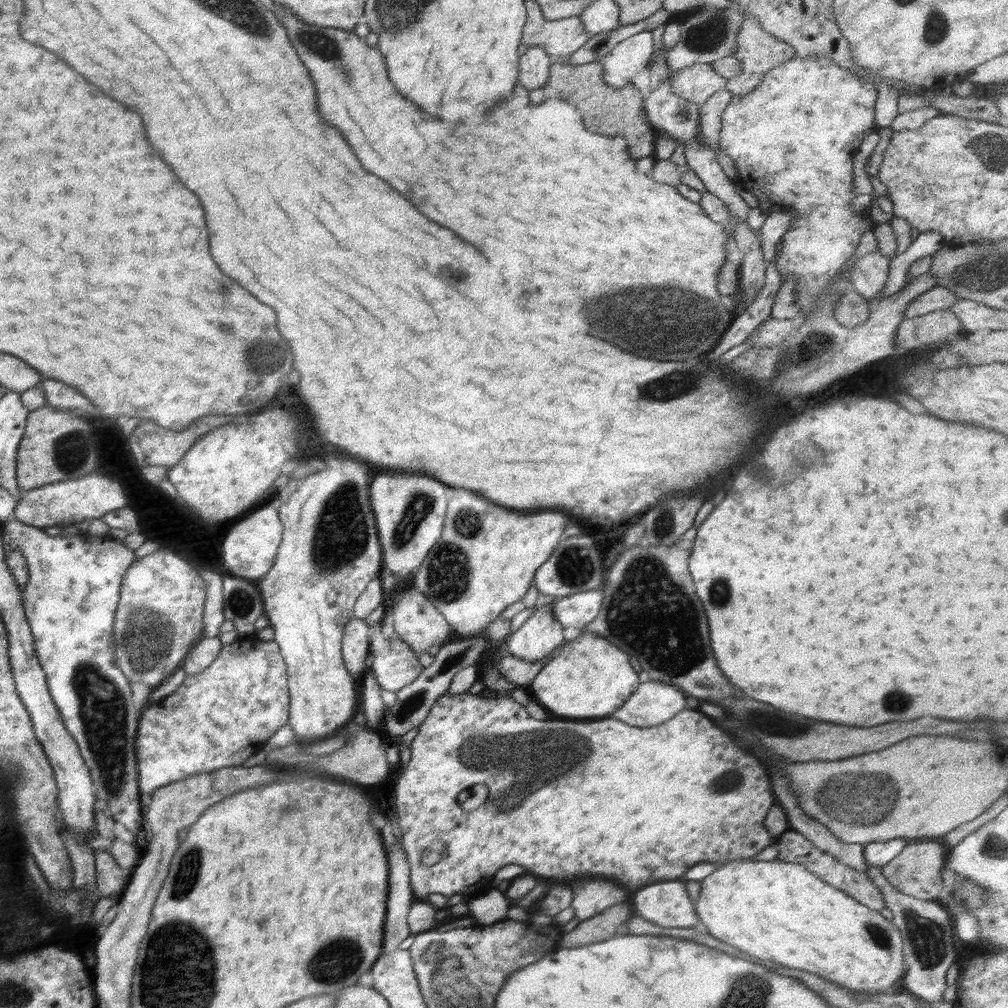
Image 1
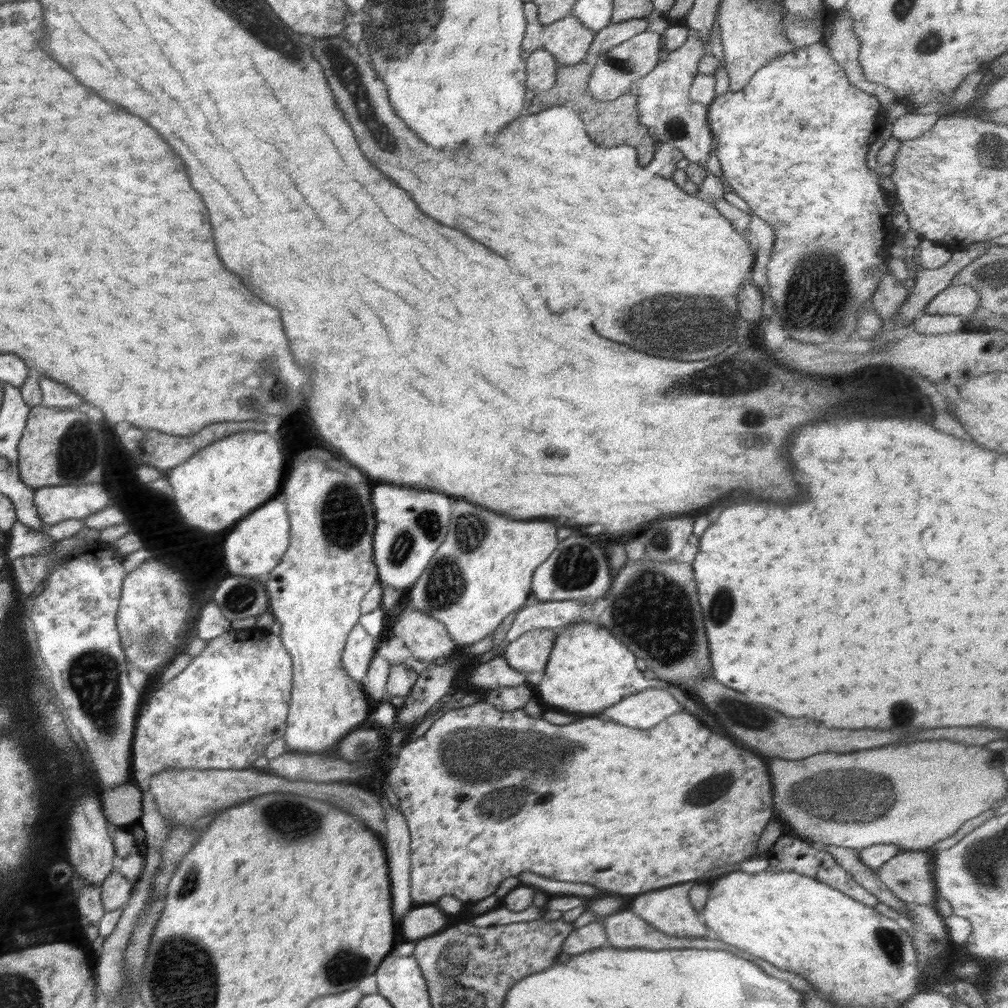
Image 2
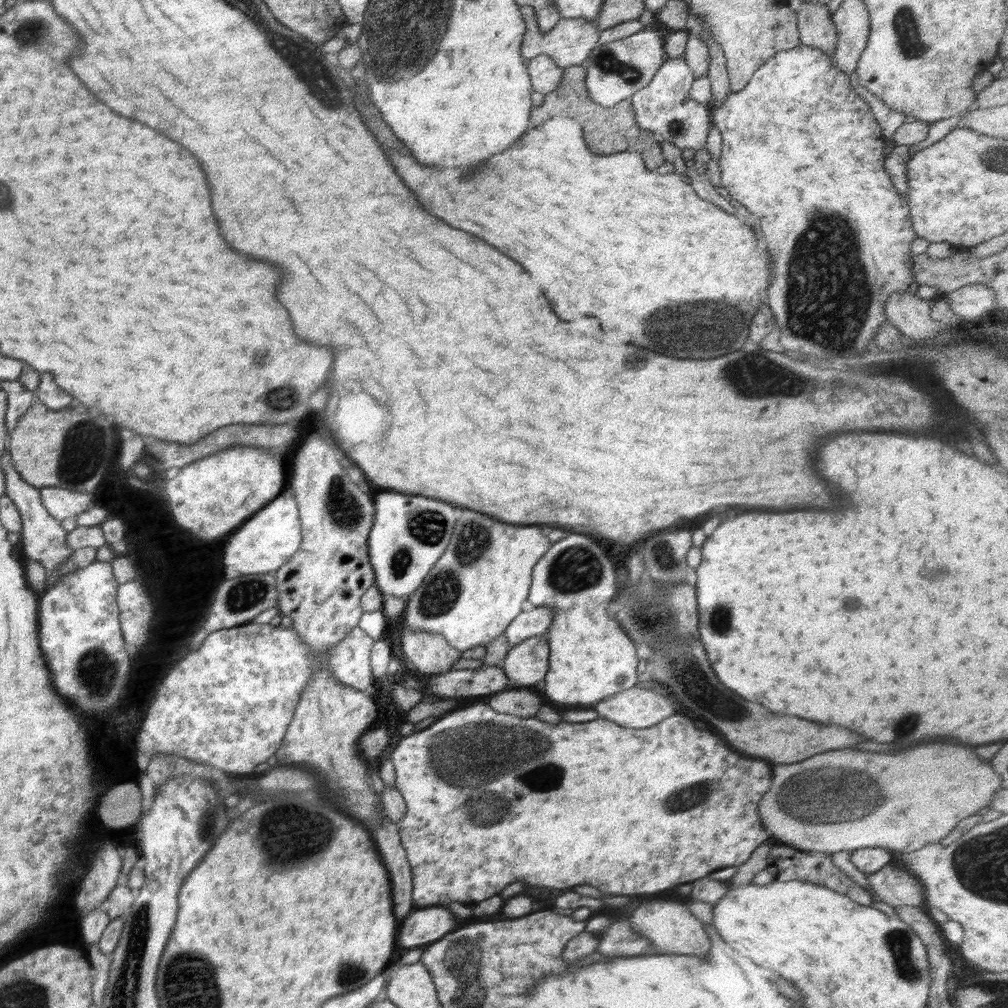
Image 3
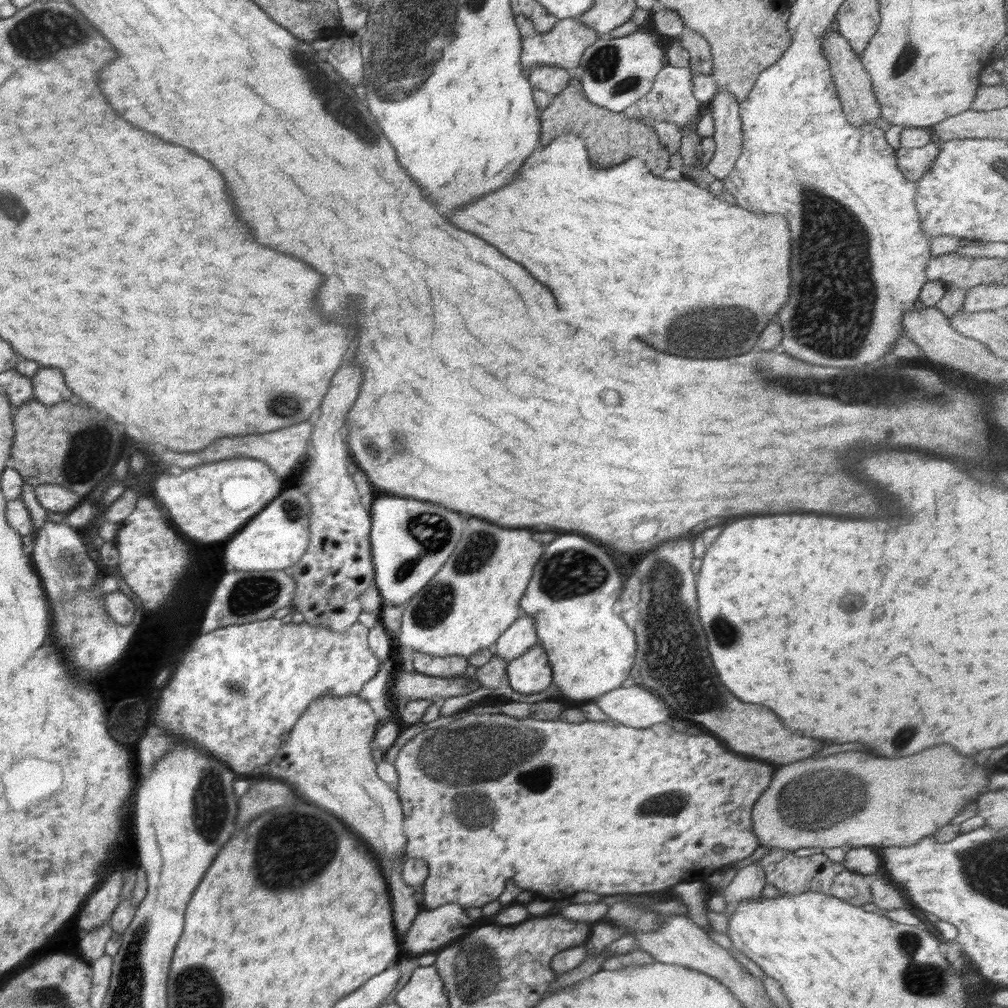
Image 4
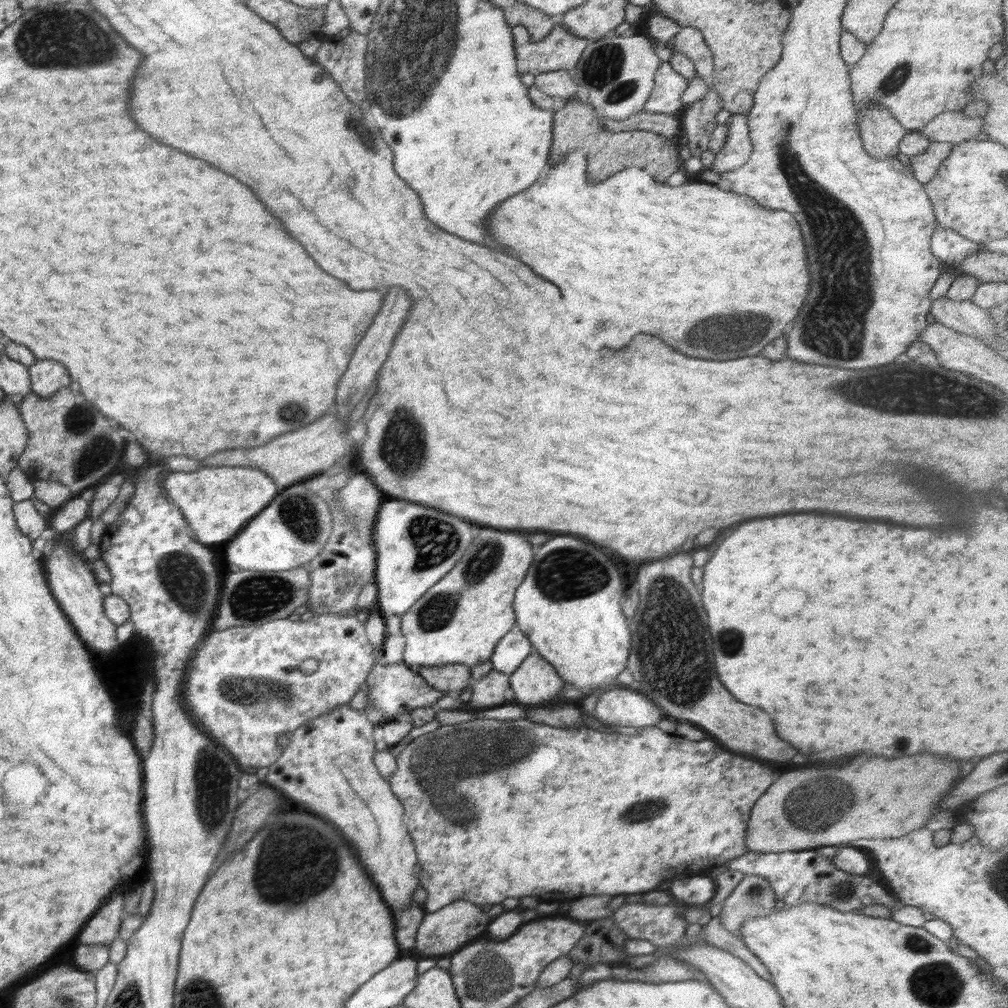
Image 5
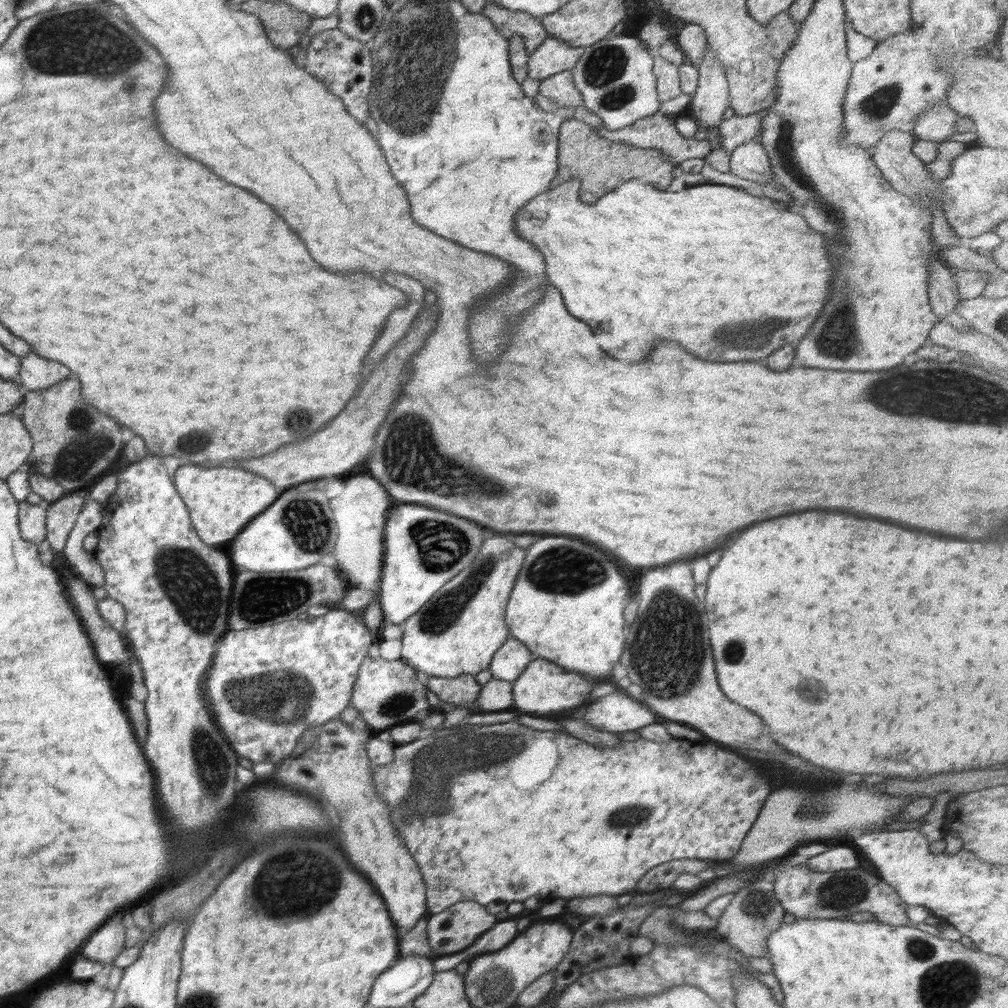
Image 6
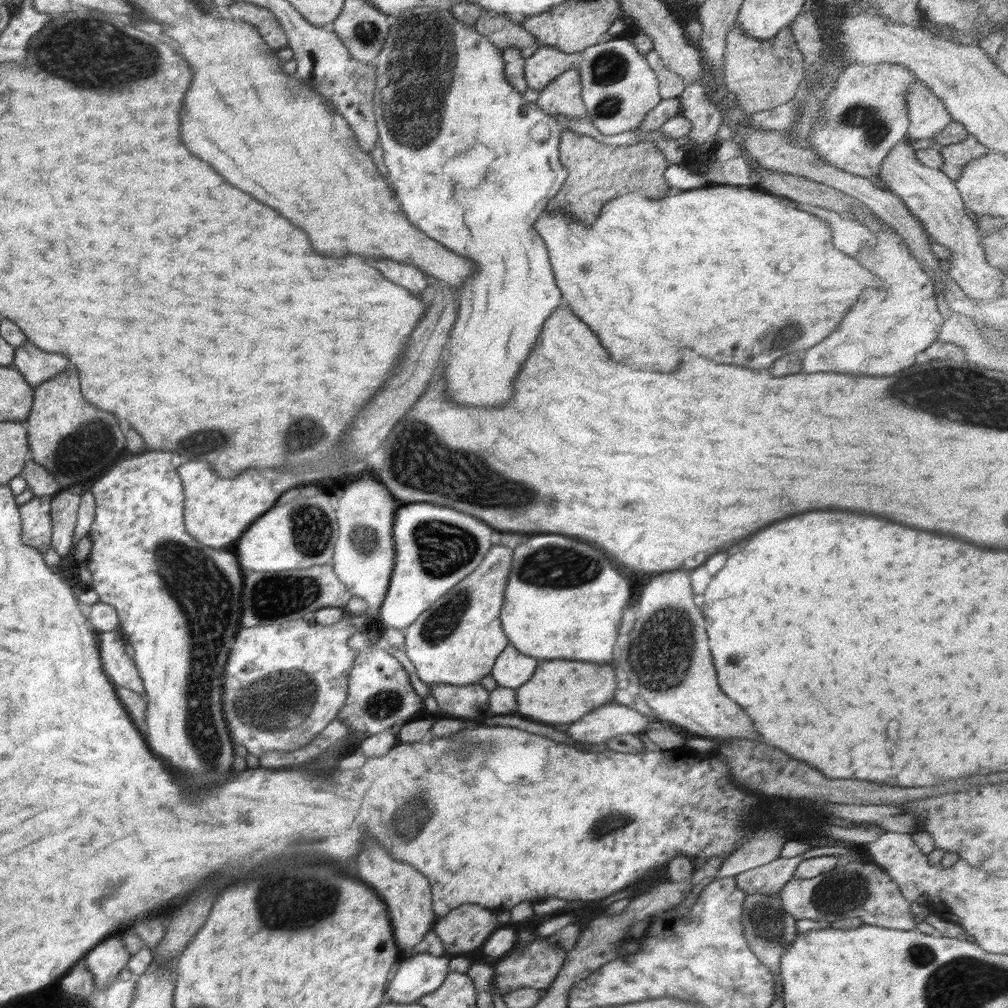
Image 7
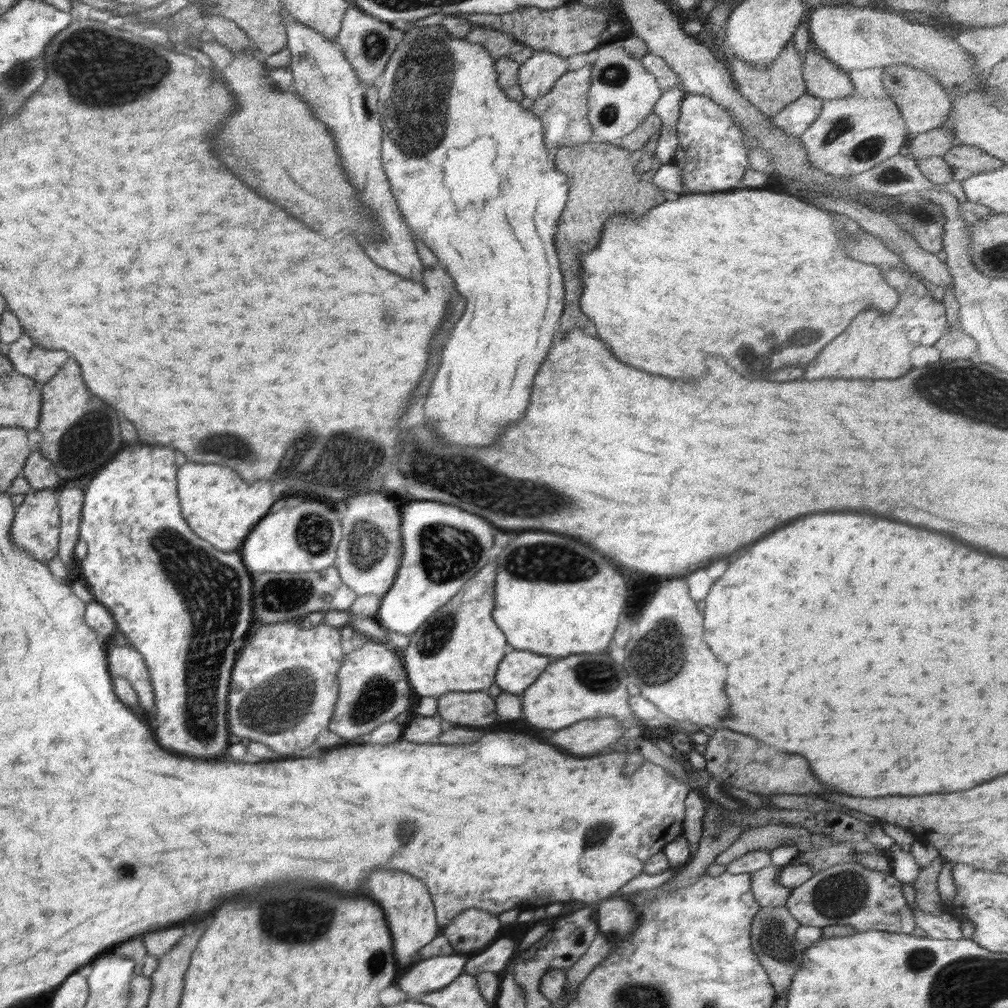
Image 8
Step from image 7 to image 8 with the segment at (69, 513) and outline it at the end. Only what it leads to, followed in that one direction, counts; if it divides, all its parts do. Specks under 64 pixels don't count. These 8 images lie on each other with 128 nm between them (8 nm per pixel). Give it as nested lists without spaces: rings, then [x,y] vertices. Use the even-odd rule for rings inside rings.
[[[60,488],[58,507],[60,511],[60,546],[58,546],[58,558],[64,566],[72,564],[75,557],[75,546],[79,541],[81,524],[81,512],[83,508],[84,490],[74,488]]]

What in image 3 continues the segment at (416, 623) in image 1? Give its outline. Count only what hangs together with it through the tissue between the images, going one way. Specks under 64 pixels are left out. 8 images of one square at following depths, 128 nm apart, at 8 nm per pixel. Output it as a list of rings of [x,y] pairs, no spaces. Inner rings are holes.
[[[404,628],[401,645],[411,668],[424,674],[448,672],[462,656],[462,651],[450,646],[440,634],[411,632]]]

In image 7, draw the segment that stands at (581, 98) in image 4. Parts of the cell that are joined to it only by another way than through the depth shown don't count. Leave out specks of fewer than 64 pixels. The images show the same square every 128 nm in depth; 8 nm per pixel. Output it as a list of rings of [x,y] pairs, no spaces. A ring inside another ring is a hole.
[[[567,129],[561,134],[559,161],[568,169],[568,178],[546,208],[549,212],[562,210],[586,226],[592,226],[605,204],[618,196],[640,190],[646,198],[658,200],[670,192],[671,186],[664,180],[664,171],[670,164],[652,142],[613,147]]]

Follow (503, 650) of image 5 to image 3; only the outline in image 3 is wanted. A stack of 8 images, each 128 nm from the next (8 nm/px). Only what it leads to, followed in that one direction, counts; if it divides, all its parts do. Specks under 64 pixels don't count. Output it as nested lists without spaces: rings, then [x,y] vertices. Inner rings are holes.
[[[548,606],[534,607],[529,611],[522,611],[515,620],[506,628],[505,636],[510,647],[524,642],[526,638],[544,635],[547,633],[554,612]]]

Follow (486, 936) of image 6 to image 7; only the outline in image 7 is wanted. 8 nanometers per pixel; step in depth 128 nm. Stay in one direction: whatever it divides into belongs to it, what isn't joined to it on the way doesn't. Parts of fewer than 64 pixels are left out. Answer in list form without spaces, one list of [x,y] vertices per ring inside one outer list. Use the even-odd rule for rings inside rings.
[[[507,925],[500,926],[488,936],[488,940],[477,950],[471,951],[469,954],[450,956],[449,970],[451,972],[468,973],[472,964],[492,965],[494,962],[498,962],[500,958],[504,958],[516,945],[517,932]]]

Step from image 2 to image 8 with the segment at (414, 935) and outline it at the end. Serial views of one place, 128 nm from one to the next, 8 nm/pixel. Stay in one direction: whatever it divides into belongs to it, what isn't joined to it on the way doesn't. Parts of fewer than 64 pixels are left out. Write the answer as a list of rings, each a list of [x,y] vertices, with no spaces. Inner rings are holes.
[[[470,908],[456,916],[441,932],[452,945],[453,953],[468,954],[484,949],[498,938],[501,925],[497,915]]]

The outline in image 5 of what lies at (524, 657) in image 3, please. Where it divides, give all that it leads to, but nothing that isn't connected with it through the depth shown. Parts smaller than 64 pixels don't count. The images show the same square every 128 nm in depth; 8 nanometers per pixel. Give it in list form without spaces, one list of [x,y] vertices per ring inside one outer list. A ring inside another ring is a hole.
[[[533,652],[512,674],[509,675],[510,696],[521,706],[544,706],[565,701],[562,696],[564,680],[556,672],[556,669],[547,660],[544,660],[538,653]]]

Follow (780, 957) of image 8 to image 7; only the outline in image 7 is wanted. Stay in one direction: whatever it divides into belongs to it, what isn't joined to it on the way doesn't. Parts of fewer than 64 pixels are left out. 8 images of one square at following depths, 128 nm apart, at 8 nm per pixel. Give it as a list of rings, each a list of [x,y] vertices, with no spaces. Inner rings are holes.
[[[747,894],[742,906],[742,927],[748,947],[758,957],[758,960],[773,974],[781,973],[780,958],[794,940],[796,934],[796,919],[786,912],[782,906],[780,895],[766,896],[766,894]]]

